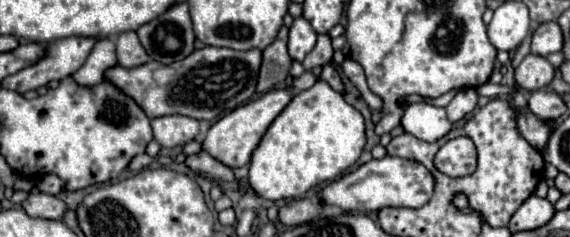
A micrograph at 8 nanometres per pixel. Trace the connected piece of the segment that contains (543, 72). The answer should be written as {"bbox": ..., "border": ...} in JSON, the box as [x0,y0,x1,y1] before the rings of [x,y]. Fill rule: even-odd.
{"bbox":[516,54,554,92],"border":[[[528,54],[516,68],[516,84],[528,92],[548,86],[552,76],[554,76],[554,66],[544,56],[538,54]]]}

